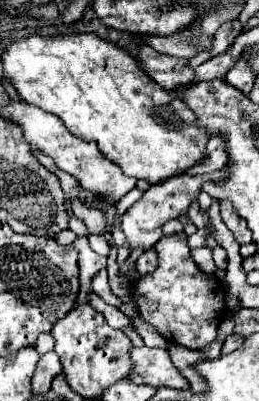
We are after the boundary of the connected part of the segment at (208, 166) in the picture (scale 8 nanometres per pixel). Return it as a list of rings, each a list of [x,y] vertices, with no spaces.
[[[211,137],[207,141],[207,157],[203,159],[203,163],[189,167],[185,173],[189,173],[189,175],[195,175],[197,171],[213,173],[213,171],[223,169],[225,163],[227,163],[227,153],[225,153],[225,147],[223,147],[223,139],[221,137]]]

